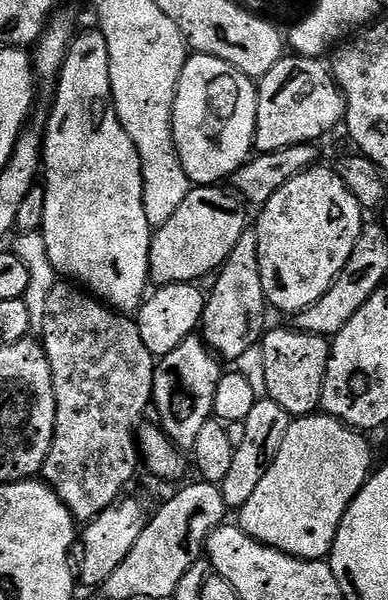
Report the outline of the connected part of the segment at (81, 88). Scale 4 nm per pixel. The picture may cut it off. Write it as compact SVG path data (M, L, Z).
M101 30L85 31L82 35L80 32L74 38L61 67L55 98L49 128L46 126L43 131L45 212L39 215L39 234L47 245L47 257L58 276L88 289L96 298L122 313L136 312L146 298L145 286L151 283L151 228L143 209L139 153L113 108L111 53Z

